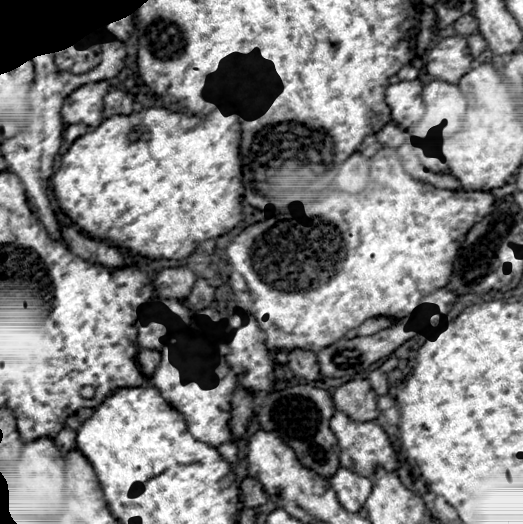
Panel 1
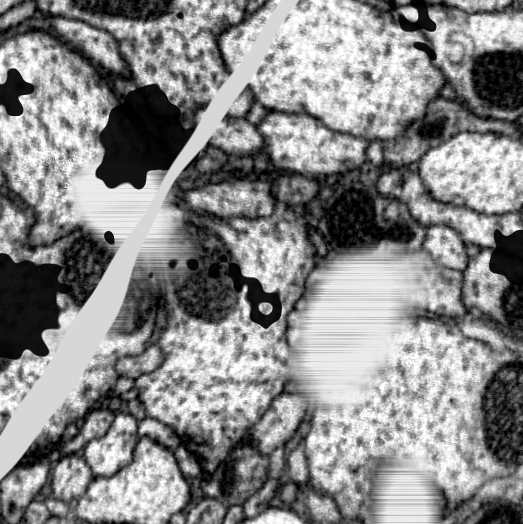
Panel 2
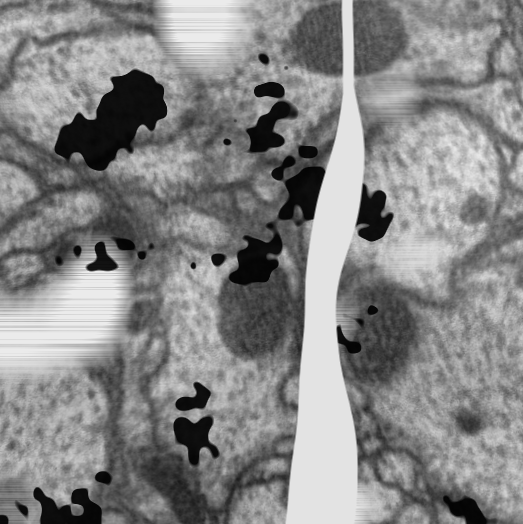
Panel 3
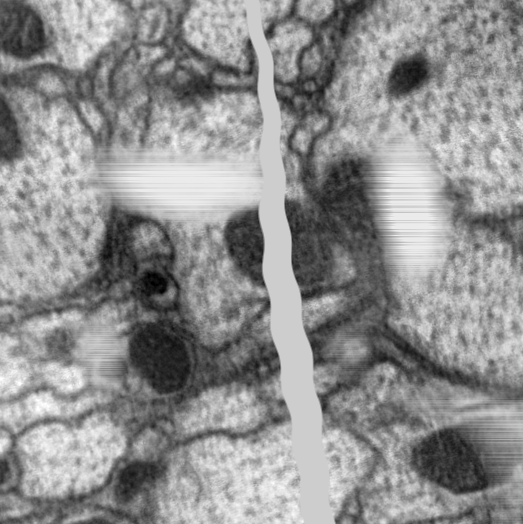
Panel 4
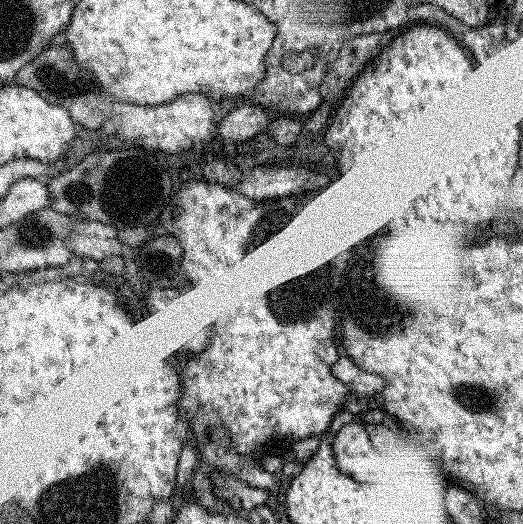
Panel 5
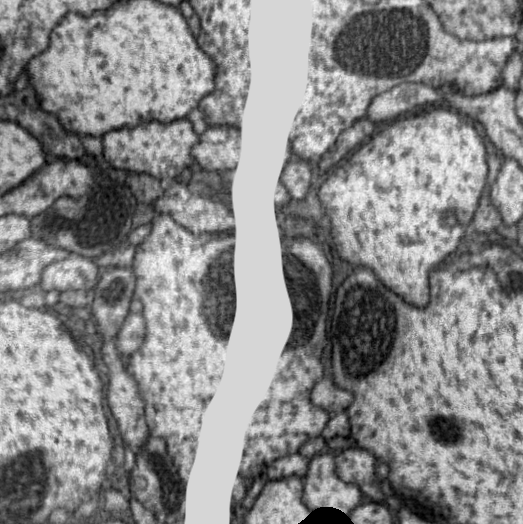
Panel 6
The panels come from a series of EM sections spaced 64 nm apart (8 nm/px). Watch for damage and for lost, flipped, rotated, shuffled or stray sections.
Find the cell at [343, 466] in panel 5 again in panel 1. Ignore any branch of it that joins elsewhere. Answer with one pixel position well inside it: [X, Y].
[445, 105]

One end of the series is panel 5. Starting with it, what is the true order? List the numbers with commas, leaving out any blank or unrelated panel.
5, 4, 2, 6, 3, 1

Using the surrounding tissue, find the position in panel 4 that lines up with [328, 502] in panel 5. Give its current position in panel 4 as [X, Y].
[227, 19]

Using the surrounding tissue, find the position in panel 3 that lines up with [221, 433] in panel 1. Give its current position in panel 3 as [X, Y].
[118, 168]

